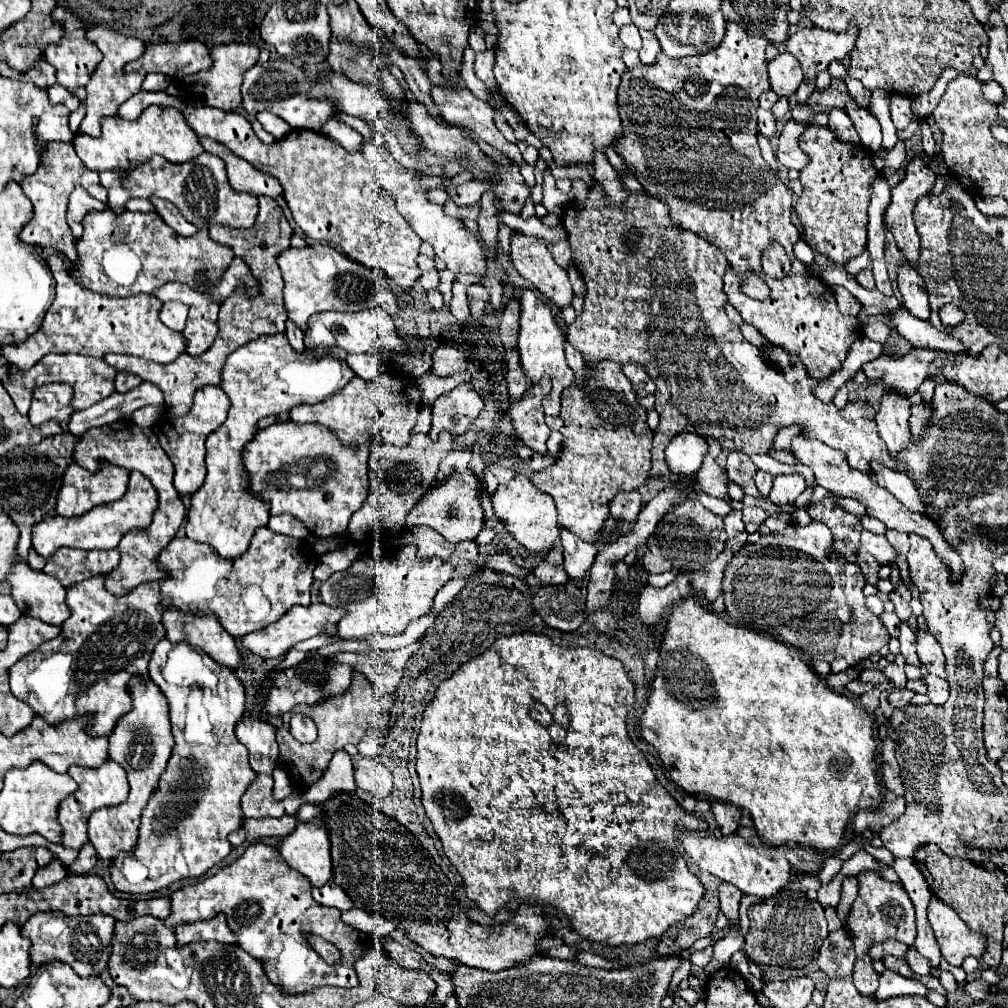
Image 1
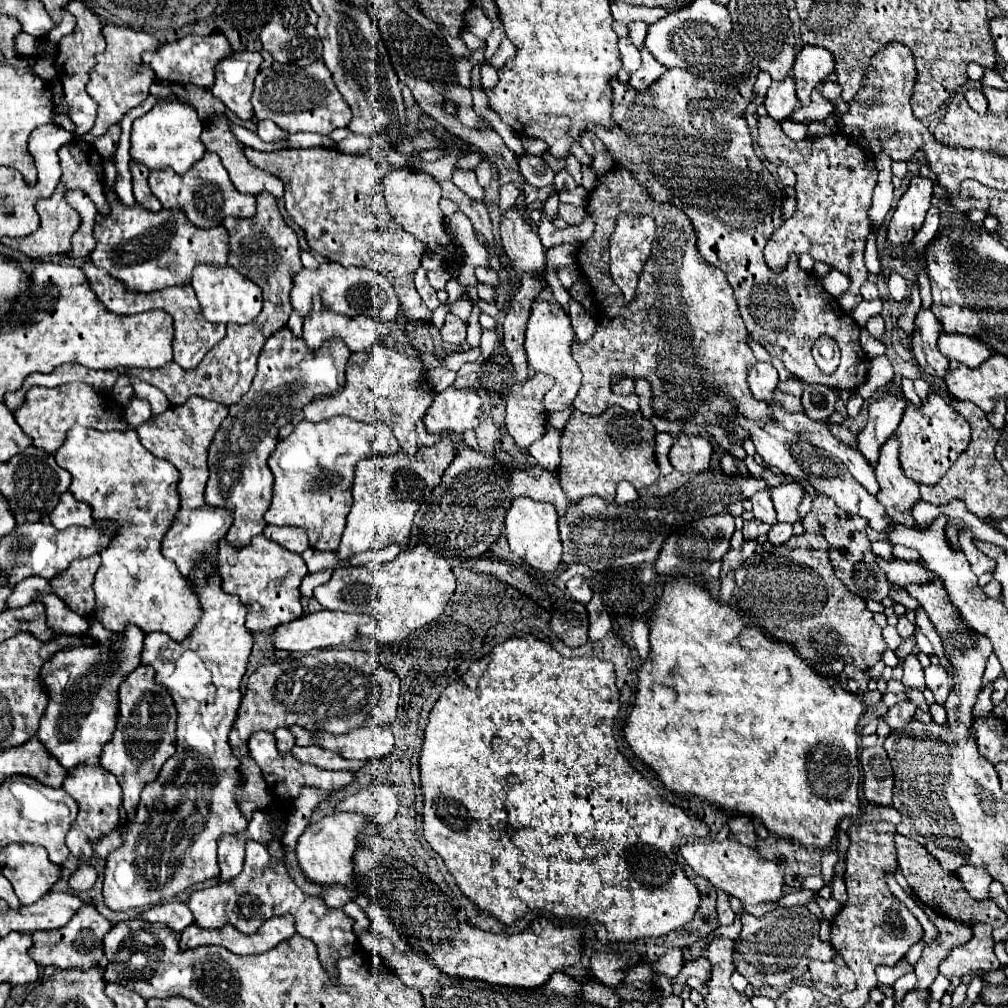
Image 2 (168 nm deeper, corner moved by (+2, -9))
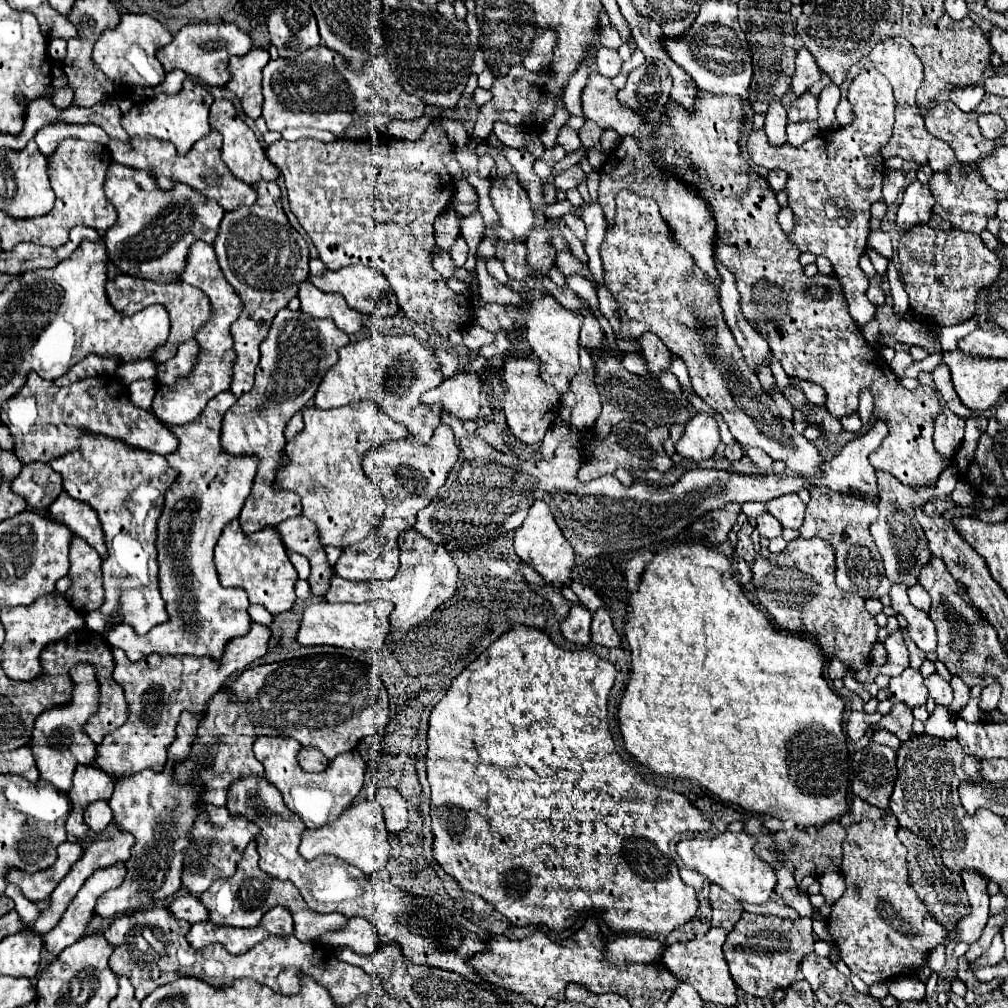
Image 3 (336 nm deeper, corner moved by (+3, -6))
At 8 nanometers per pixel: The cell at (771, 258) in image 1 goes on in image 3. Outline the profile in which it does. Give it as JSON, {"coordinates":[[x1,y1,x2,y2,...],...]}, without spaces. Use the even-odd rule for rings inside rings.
{"coordinates":[[863,69,851,81,851,85,847,89,847,99,853,105,853,115,855,115,855,121,851,125,835,129,835,131,821,131,823,135,815,135,801,147,789,147,789,145,771,147,765,131,751,131,751,135,747,139,747,153,755,165,761,165,765,169,781,169,789,175,785,191,789,195,789,207,795,213,795,231,791,233,791,239,801,251,811,251,815,255,823,255,833,263,833,271,835,271,837,279,843,283,849,313,855,319,855,323,859,323,859,327,863,327,865,323,869,323,875,317,875,307,865,295,867,287,869,287,869,279,859,267,859,257,867,249,871,203,881,199,881,181,883,181,883,173,877,165,877,159,873,155,869,155,869,151,879,151,879,147,883,147,887,143,887,139,891,139,895,103,893,103,891,85,875,69]]}

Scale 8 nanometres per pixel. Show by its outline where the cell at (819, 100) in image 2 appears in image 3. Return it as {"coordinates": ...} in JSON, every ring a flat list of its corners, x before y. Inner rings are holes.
{"coordinates":[[803,93,789,107,789,121,815,121,817,119,817,97]]}

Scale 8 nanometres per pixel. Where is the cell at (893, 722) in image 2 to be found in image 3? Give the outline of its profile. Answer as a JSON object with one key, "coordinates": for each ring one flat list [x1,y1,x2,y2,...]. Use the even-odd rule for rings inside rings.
{"coordinates":[[905,703,893,705,893,709,887,715,883,715,879,721,881,729,893,733,903,743,907,743,911,739,911,725,913,725,913,715]]}

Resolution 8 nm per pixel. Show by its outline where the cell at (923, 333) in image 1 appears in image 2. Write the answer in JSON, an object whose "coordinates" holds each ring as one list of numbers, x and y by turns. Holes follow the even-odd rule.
{"coordinates":[[942,332,938,338,938,346,948,360,958,360,960,364,966,364,970,368,978,368,992,354,988,344,970,336,960,336,960,334]]}

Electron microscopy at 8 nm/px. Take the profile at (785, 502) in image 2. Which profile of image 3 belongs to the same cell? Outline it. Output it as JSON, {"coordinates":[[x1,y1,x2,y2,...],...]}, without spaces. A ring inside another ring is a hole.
{"coordinates":[[783,495,767,503,769,513,781,521,783,527,799,529,805,519,805,503,797,495]]}

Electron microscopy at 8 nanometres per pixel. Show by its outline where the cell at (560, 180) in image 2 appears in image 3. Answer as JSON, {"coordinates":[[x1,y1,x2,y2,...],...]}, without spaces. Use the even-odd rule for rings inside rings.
{"coordinates":[[569,125,561,127,561,131,557,135,557,143,561,143,567,149,567,153,571,153,571,151,575,151,575,149,581,147,579,137,577,137,577,131,573,131]]}

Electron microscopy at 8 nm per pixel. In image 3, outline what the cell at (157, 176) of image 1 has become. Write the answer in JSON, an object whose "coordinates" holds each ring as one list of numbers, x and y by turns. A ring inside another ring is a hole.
{"coordinates":[[211,129,211,133,199,139,199,143,195,143,195,147,191,147,187,155,179,155,173,143,167,143,161,139,131,139,131,137,127,141,109,139,109,153,113,161,119,161,127,167,145,169,147,173,153,171,157,175,157,185,161,189,171,189,175,183,187,183,193,189,201,191,205,197,215,199,225,211,251,207,257,199,257,193,251,185,239,183,239,179,235,179,231,171,227,171,227,165,219,157,221,145,223,145,223,137,219,135,219,131]]}

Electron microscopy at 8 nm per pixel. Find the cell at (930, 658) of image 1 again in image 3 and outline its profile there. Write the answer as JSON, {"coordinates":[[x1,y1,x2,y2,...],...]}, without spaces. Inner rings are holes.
{"coordinates":[[933,673,931,677,927,677,925,679,925,687,929,689,929,697,935,701,935,705,941,705,941,707,949,707,951,705,953,689,945,679,941,679,939,673]]}

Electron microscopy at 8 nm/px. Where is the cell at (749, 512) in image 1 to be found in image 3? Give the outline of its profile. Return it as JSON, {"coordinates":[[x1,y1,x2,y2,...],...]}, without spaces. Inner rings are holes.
{"coordinates":[[745,523,741,525,739,533,737,533,737,545,735,545,735,553,739,557,743,557,749,565,755,561,755,547,753,547,753,541,751,541,751,531,753,531,753,525,751,523]]}

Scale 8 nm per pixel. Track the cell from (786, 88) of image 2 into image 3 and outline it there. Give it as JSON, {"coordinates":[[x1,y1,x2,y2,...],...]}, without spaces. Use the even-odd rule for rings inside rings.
{"coordinates":[[773,99,769,103,769,111,765,117,765,133,773,147,781,147,783,143,787,143,785,127,787,127,787,111,779,99]]}

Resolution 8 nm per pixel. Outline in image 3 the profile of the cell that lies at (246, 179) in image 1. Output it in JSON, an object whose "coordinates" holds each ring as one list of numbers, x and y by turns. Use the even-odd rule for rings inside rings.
{"coordinates":[[221,99,221,101,215,101,213,107,211,107,211,127,217,129,221,135,223,135,223,149,221,149,221,159,225,161,225,165,231,169,231,173,249,183,249,185,255,185,259,183,261,179,265,181,275,181,279,177,279,169,267,161,267,155,265,155,265,149,263,145,259,143,259,139,255,137,255,133,251,131,251,127,239,117,237,109,233,107,233,103,229,99]]}

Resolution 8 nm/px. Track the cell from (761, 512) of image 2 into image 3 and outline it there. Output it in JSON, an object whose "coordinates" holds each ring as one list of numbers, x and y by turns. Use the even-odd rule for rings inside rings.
{"coordinates":[[765,513,765,515,761,515,759,519,757,519,757,529,759,529,759,533,761,533,761,537,765,537,765,539,775,539,775,537,781,537,781,523,771,515,771,513]]}

